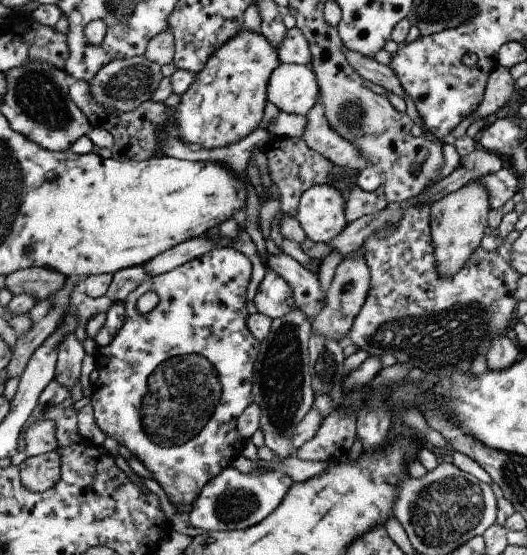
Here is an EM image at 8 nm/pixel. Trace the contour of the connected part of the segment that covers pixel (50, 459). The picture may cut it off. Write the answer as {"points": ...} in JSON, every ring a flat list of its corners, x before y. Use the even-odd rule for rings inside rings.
{"points":[[55,451,26,458,17,466,23,487,32,492,44,492,53,487,60,478,61,458]]}

